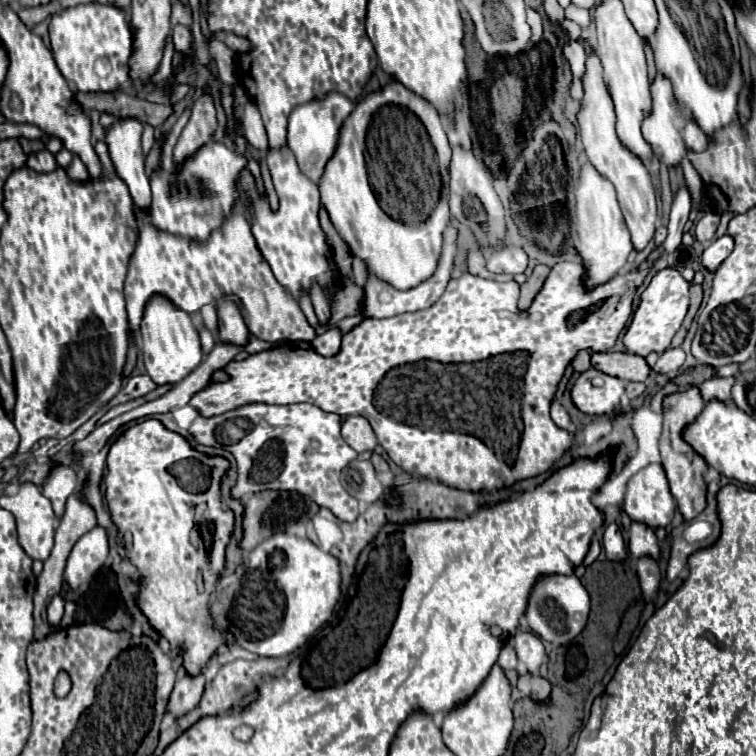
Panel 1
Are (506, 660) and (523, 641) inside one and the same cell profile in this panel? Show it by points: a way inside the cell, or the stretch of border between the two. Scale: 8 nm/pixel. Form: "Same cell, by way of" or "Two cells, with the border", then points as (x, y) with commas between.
Two cells, with the border (509, 639), (512, 640), (513, 647), (516, 649), (520, 665)

